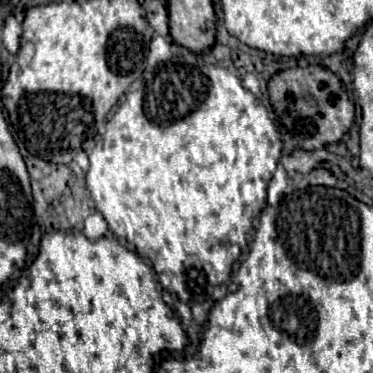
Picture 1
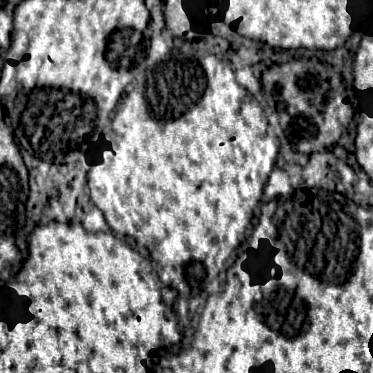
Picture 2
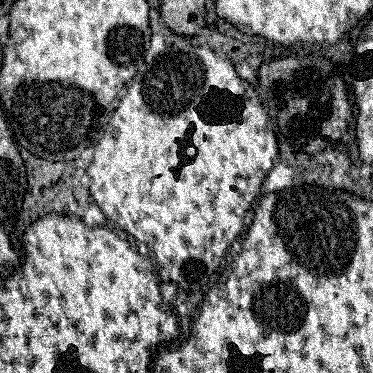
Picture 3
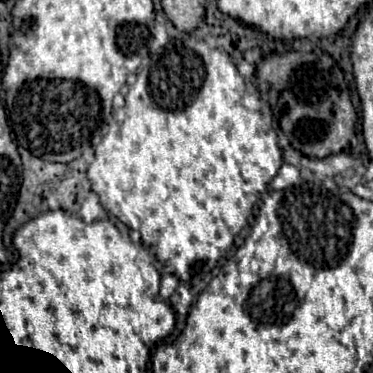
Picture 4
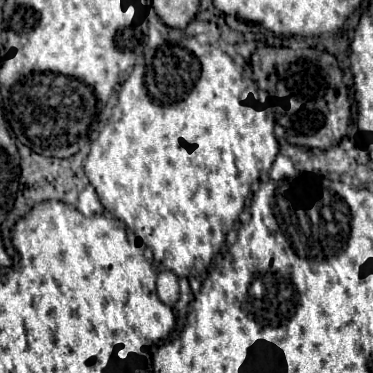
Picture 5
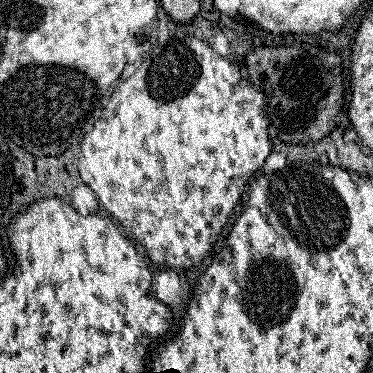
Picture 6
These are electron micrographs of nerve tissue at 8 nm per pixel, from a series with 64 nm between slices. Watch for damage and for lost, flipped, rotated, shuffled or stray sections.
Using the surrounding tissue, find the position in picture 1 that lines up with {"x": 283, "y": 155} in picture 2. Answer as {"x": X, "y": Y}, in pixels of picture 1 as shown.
{"x": 287, "y": 152}

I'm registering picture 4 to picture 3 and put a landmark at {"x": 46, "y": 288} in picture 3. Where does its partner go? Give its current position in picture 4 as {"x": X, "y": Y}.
{"x": 44, "y": 282}

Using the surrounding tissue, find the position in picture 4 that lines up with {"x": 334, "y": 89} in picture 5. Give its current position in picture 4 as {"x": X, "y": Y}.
{"x": 337, "y": 92}

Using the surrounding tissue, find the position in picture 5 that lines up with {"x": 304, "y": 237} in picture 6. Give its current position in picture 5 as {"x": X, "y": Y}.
{"x": 303, "y": 242}

